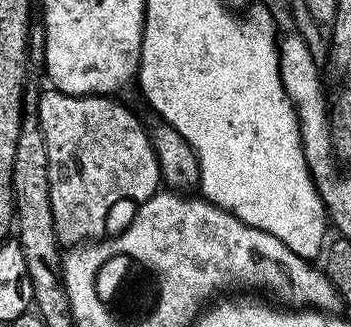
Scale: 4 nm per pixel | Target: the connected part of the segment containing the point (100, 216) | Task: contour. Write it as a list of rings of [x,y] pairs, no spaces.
[[[50,88],[49,93],[41,93],[37,99],[37,117],[41,120],[41,130],[47,147],[49,164],[49,198],[51,215],[55,223],[58,242],[92,243],[106,236],[105,224],[109,212],[120,201],[140,203],[154,197],[162,188],[163,178],[153,149],[150,130],[128,109],[120,105],[120,100],[109,95],[76,97]]]

